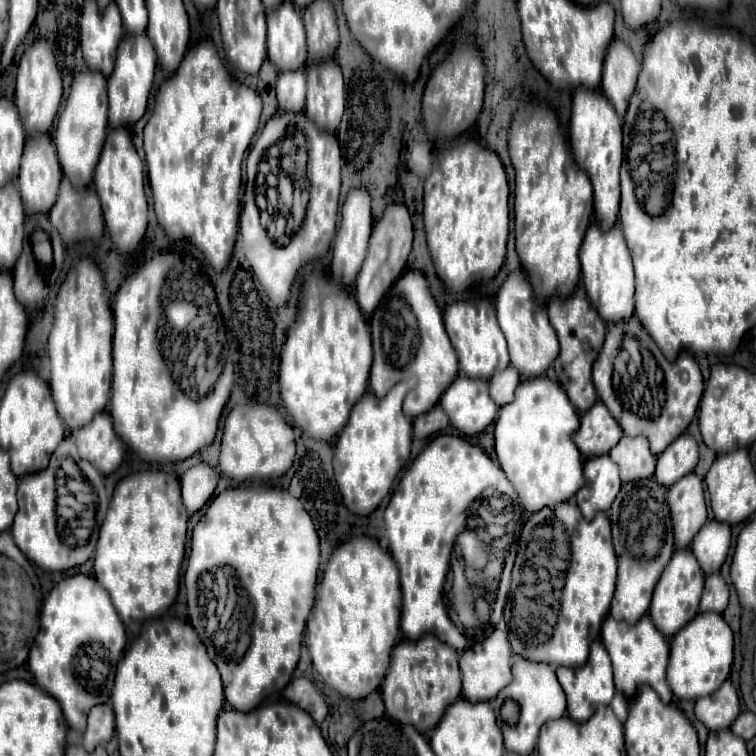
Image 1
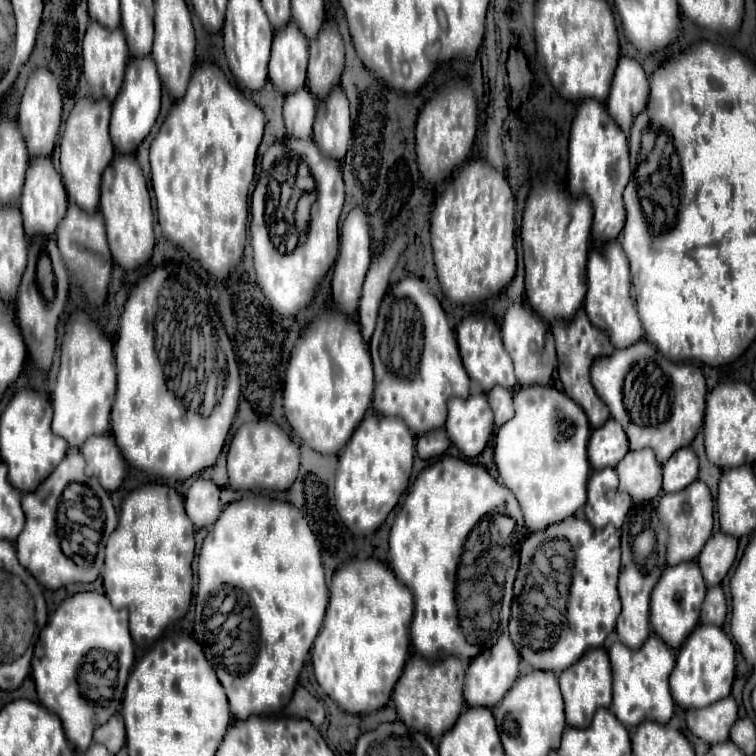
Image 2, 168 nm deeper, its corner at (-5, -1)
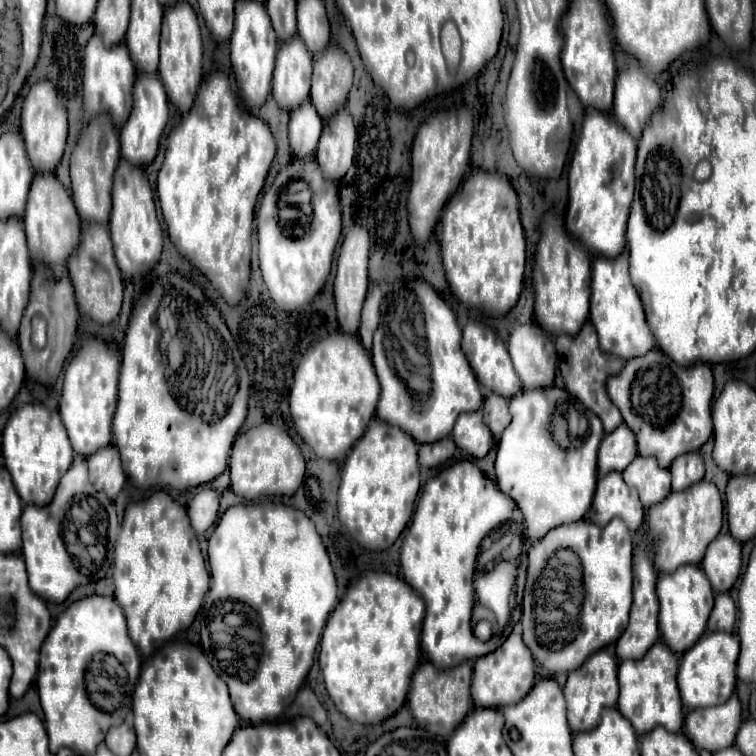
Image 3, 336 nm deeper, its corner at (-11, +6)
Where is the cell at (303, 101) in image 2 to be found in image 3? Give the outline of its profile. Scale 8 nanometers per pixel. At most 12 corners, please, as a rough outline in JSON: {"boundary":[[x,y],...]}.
{"boundary":[[310,99],[290,111],[296,157],[316,151],[322,119]]}

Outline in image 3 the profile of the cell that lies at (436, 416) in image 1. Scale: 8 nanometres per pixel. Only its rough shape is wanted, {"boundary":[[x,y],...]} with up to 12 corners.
{"boundary":[[450,437],[420,445],[420,465],[436,467],[456,451]]}

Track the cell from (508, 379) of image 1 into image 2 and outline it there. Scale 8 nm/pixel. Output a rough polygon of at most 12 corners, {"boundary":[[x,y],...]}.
{"boundary":[[494,388],[488,404],[494,412],[494,424],[502,426],[510,416],[512,390]]}

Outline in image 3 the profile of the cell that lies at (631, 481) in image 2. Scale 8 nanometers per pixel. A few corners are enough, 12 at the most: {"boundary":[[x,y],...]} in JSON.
{"boundary":[[638,455],[622,471],[648,509],[670,493],[670,471]]}

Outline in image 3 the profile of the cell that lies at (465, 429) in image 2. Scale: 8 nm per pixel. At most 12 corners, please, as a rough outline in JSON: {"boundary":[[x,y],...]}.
{"boundary":[[482,409],[462,413],[452,439],[468,455],[484,457],[494,435]]}

